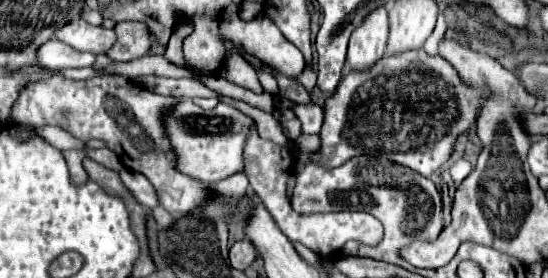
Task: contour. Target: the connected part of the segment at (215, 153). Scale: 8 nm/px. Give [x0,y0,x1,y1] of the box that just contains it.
[165,100,253,184]

